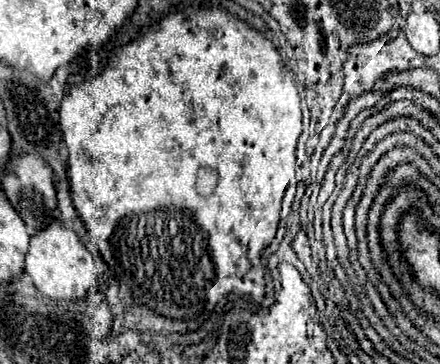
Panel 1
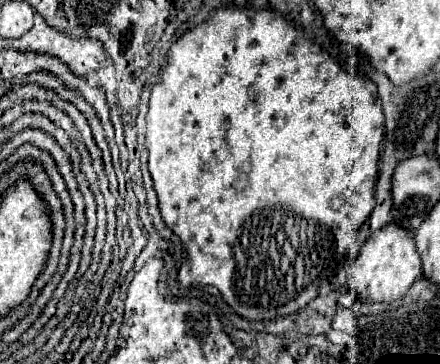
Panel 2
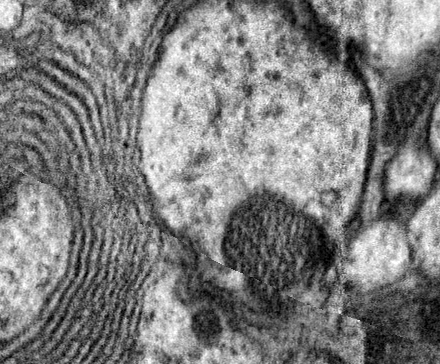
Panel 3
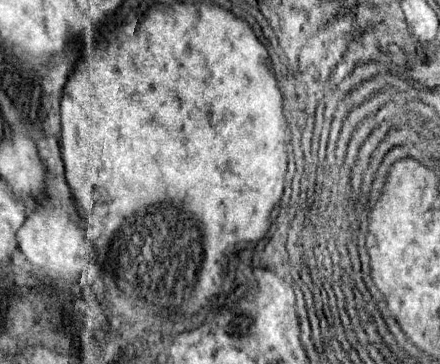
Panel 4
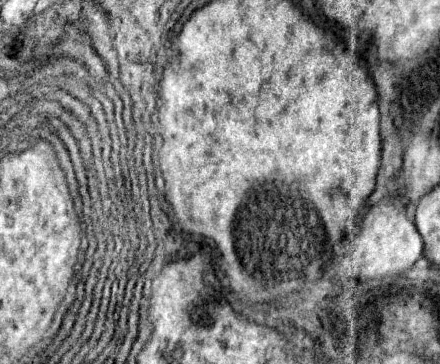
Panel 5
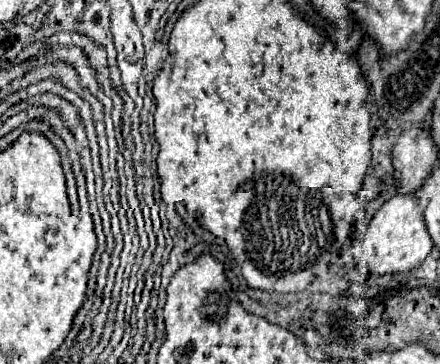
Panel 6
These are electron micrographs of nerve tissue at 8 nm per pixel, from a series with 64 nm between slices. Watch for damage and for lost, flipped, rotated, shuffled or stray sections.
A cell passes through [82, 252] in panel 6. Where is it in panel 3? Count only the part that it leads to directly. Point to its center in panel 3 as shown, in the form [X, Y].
[20, 253]

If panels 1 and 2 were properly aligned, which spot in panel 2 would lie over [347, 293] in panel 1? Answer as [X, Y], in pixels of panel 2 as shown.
[86, 286]

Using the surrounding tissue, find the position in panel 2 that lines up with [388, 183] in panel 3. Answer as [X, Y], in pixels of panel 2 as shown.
[397, 187]

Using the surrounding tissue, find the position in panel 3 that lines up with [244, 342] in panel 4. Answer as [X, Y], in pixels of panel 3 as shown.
[203, 338]

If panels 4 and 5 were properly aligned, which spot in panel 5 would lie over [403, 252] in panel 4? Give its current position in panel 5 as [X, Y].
[35, 244]

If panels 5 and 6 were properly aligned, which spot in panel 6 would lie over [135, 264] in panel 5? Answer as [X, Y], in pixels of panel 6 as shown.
[145, 264]

